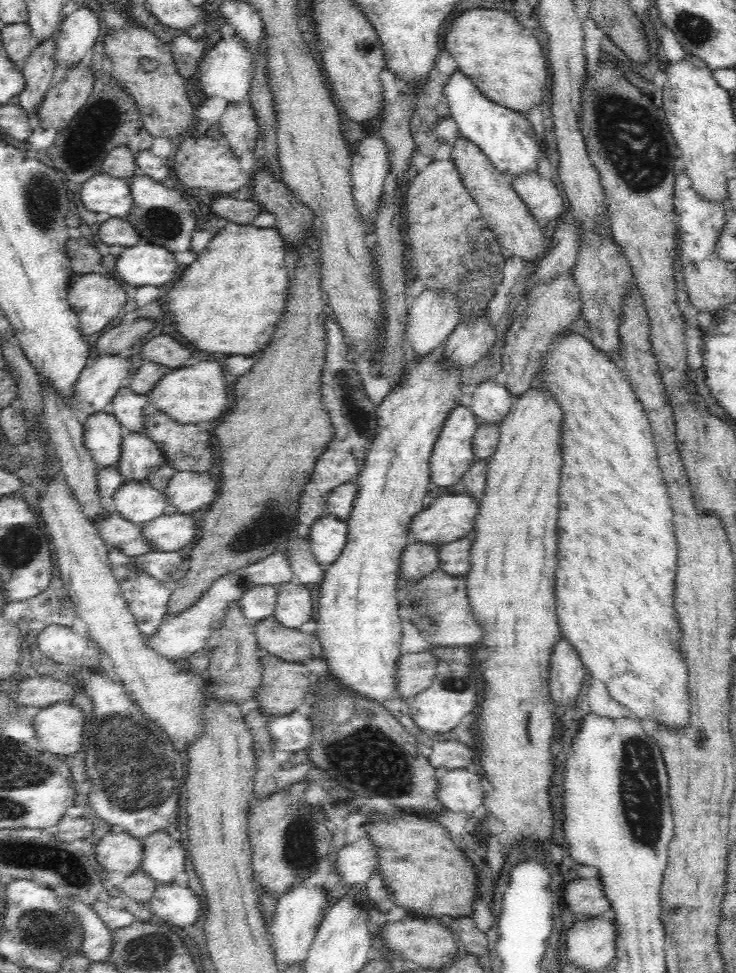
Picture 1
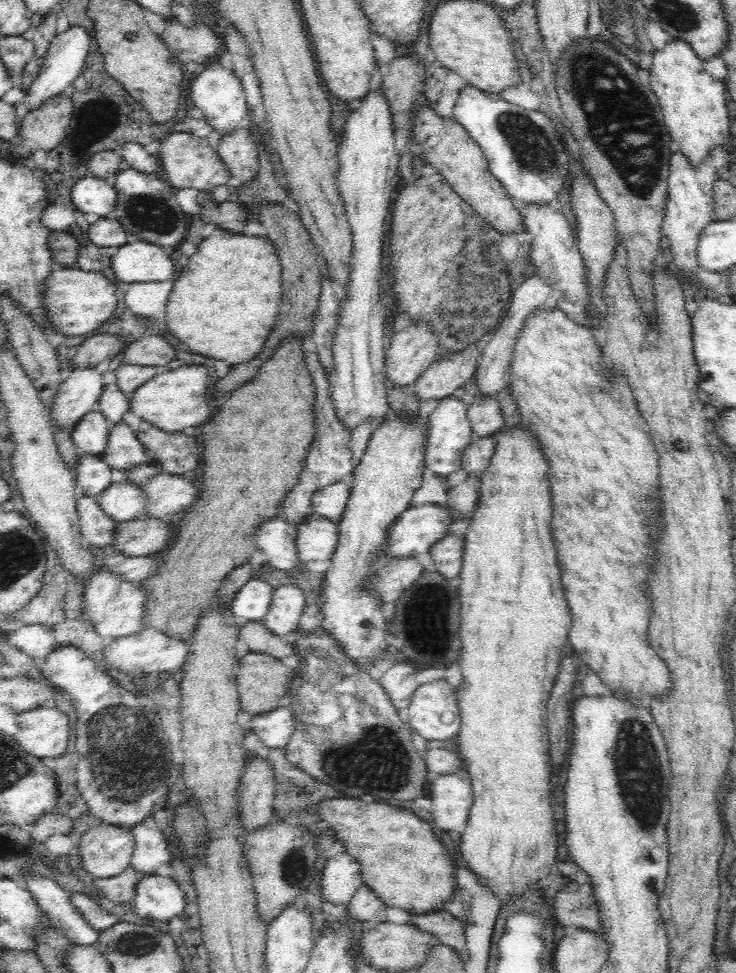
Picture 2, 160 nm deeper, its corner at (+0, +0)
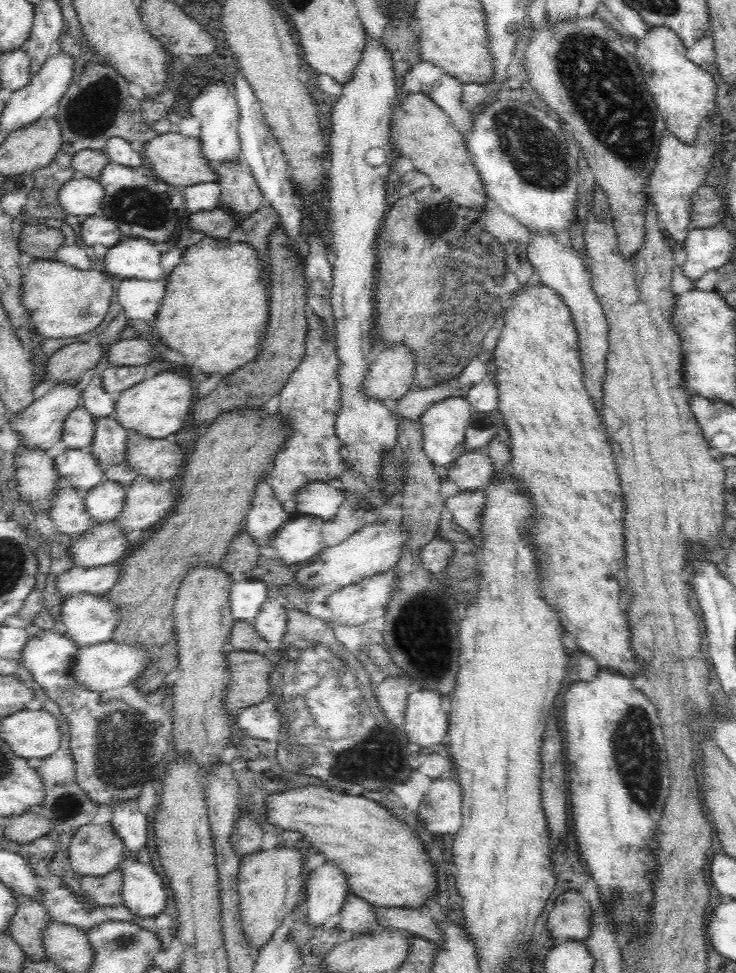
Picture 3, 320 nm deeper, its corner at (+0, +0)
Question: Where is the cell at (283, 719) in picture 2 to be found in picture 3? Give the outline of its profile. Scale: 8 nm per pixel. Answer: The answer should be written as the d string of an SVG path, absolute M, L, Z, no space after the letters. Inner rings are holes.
M270 698L252 707L242 708L234 718L244 735L264 740L278 740L283 730L278 709Z

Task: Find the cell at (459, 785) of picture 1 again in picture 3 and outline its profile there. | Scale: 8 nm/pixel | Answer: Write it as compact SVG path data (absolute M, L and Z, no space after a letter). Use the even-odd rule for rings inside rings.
M452 775L433 780L414 814L433 835L454 834L462 820L462 791Z

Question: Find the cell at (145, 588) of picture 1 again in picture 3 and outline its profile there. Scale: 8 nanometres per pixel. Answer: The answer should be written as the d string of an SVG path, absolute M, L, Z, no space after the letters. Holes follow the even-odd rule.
M75 594L62 602L60 621L66 626L66 637L79 649L85 649L110 641L118 611L104 595Z

